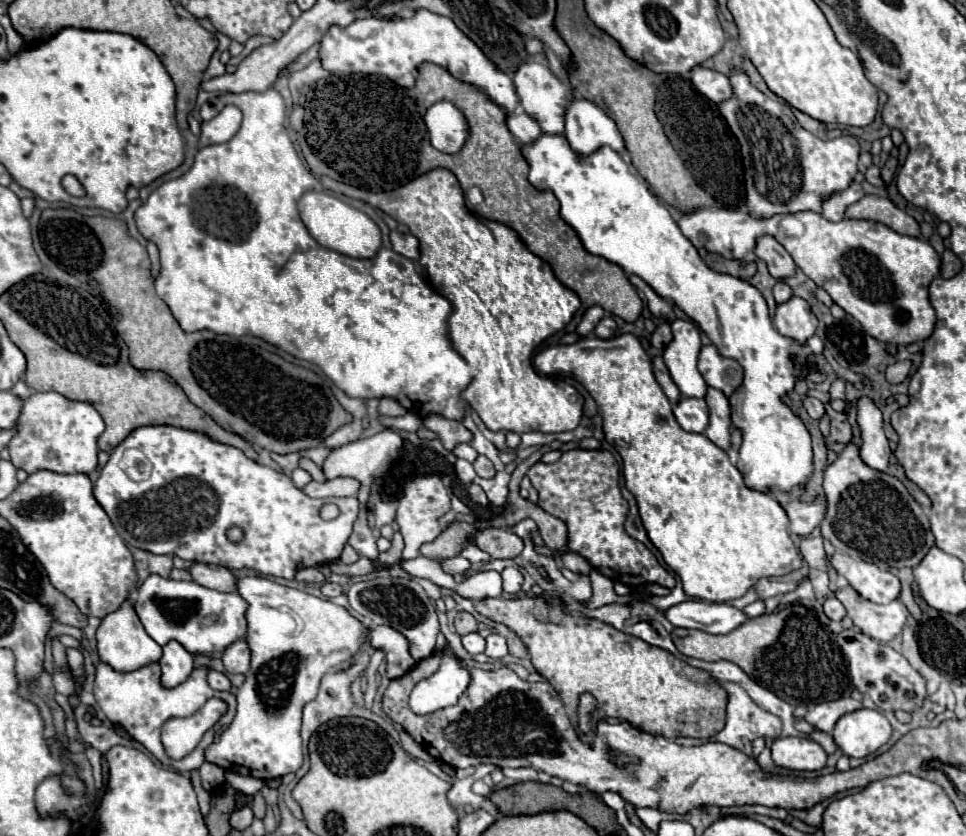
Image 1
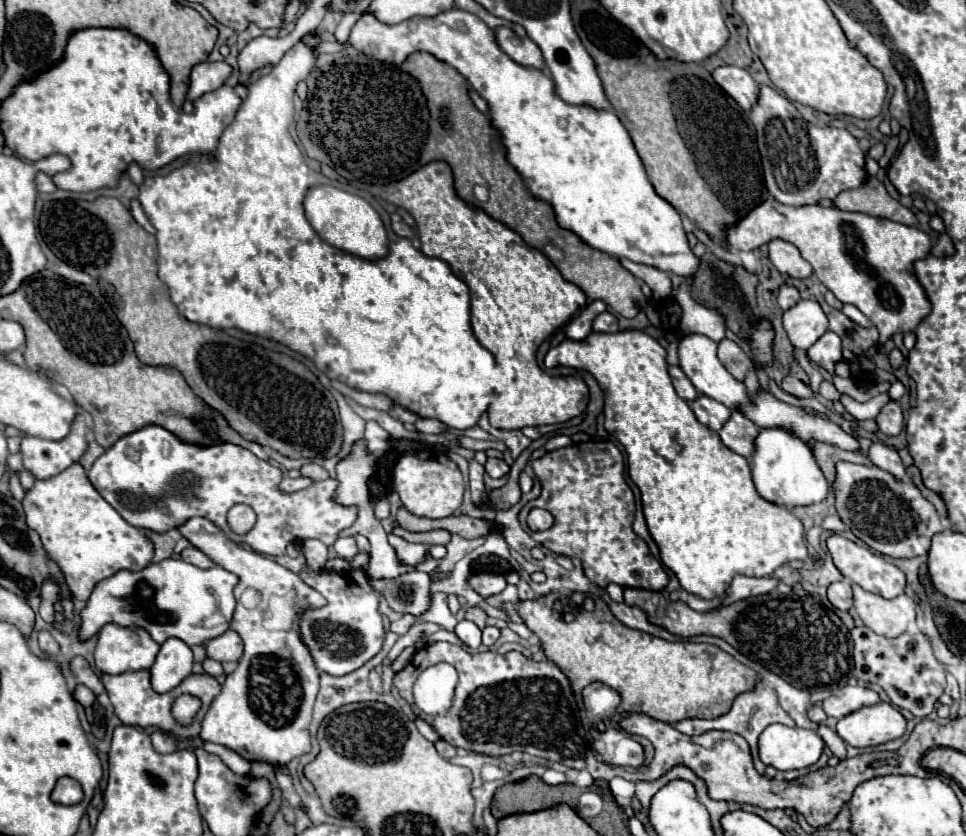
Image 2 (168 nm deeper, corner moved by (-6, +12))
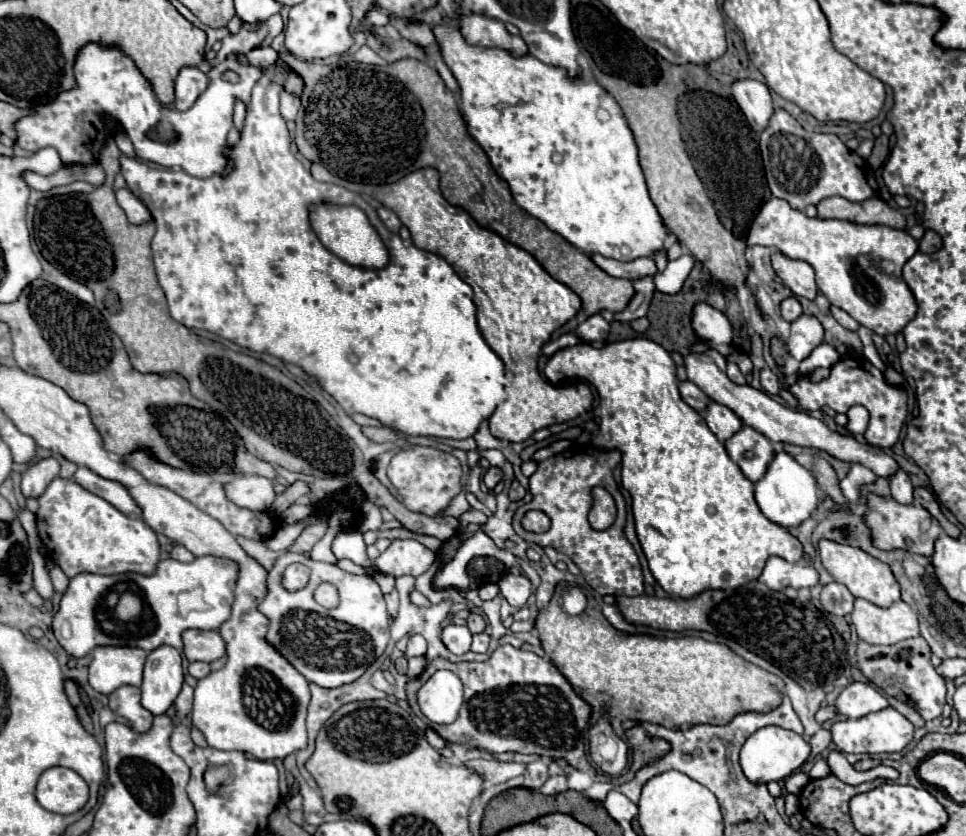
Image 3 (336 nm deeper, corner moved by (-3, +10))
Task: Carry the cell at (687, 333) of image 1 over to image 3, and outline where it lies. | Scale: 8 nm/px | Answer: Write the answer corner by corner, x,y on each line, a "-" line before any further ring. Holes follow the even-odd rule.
708,349
704,353
688,353
684,357
684,367
686,367
688,379
694,385
698,385
712,401
732,409
742,419
744,425
760,431
772,443
792,443
792,445
800,445
800,447
812,447
818,451
826,451
828,455
832,455
836,459
842,459
848,463
860,463
882,477
888,477
898,469
898,463
884,449
872,447
866,443
862,445
850,435
840,435
838,431
832,431
824,421
808,415
806,411
790,409
790,407
774,401
768,393
764,393
760,389
754,389
750,385
732,383
726,375
726,359
714,349

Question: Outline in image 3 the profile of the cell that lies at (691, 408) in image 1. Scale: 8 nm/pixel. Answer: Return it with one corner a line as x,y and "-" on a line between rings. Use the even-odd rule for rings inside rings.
710,401
706,411
704,411
704,421
708,425
708,429
720,439
720,441
726,441
728,437
732,437
740,427
742,427
742,421
738,419
738,415
720,405
720,403
714,403

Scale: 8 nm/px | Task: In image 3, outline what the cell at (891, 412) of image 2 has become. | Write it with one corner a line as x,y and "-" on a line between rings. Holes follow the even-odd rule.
848,357
848,359
840,359
832,371
830,377
820,381
820,383
812,383
810,379
798,379
790,391
798,397
798,403
802,409
808,411
816,411
822,409
824,405
832,407
836,413
840,413
840,409
850,409
852,405
864,405
870,413
870,423
868,429
864,433
866,441
870,445
876,447
892,447
898,437
900,437
900,429
906,421
906,393
900,387
892,387
884,381
884,375
866,359
856,359
856,357

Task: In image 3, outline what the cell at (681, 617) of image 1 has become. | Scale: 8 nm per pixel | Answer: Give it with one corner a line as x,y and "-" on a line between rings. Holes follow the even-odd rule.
770,557
758,581
766,587
772,587
772,591
784,591
786,587
800,589
816,585
818,573
812,565
806,563
790,563
780,557

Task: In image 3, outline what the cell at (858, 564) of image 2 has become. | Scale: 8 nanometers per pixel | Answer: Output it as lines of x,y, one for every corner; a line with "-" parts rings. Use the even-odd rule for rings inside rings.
822,539
818,543
818,551
820,551
822,565
826,567
826,571
834,577
836,583
846,585
854,597
868,599
870,603
874,603
878,607
890,607
894,601
900,599
900,585
898,585
890,565
874,559
872,555
868,555
866,551
862,551
858,547
852,547
848,543
836,543
830,539

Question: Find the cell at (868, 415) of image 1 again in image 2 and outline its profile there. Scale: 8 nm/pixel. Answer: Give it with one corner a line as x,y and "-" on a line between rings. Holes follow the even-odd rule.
873,443
873,445
869,447
867,457
869,457
879,469
891,473
897,481
901,481
901,479
905,477
905,467
903,467
901,457
899,457
899,453
897,453
895,449
889,449
889,447
881,445
881,443

